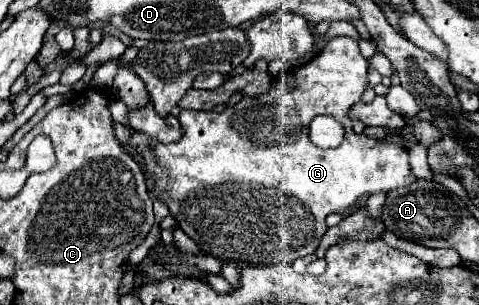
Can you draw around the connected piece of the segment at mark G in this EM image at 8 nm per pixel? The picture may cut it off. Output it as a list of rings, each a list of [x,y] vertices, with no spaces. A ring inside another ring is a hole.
[[[334,37],[326,43],[326,47],[308,63],[304,63],[302,67],[296,67],[296,69],[290,69],[288,73],[284,71],[282,75],[276,77],[276,83],[262,95],[258,97],[244,97],[240,103],[236,105],[228,105],[222,113],[216,113],[216,111],[180,111],[178,115],[178,121],[182,125],[182,137],[180,141],[176,143],[152,143],[152,137],[146,135],[146,133],[140,133],[140,131],[132,131],[130,137],[128,137],[128,147],[136,153],[136,147],[142,147],[142,145],[148,145],[154,153],[154,159],[156,163],[166,171],[168,175],[168,185],[166,185],[166,193],[168,193],[168,199],[166,199],[166,205],[170,209],[170,215],[176,219],[176,225],[208,255],[216,255],[216,259],[222,259],[222,261],[238,261],[238,263],[244,263],[244,265],[250,265],[250,267],[256,267],[256,265],[288,265],[292,261],[296,261],[298,257],[306,257],[306,255],[312,255],[316,251],[316,243],[322,239],[324,231],[326,231],[326,215],[328,213],[342,213],[346,209],[350,209],[358,199],[362,197],[368,197],[368,195],[374,195],[374,193],[388,193],[392,189],[398,189],[398,187],[408,187],[410,183],[416,181],[414,173],[412,173],[412,167],[410,167],[410,161],[408,161],[408,151],[398,145],[398,143],[390,143],[390,141],[374,141],[374,139],[368,139],[366,135],[358,135],[352,131],[352,121],[348,119],[348,109],[360,101],[364,89],[366,89],[366,83],[368,83],[368,61],[360,55],[358,51],[358,43],[350,37]],[[316,115],[332,115],[342,127],[344,127],[344,141],[336,147],[336,149],[320,149],[316,147],[310,137],[308,137],[308,129],[310,129],[310,123]]]

